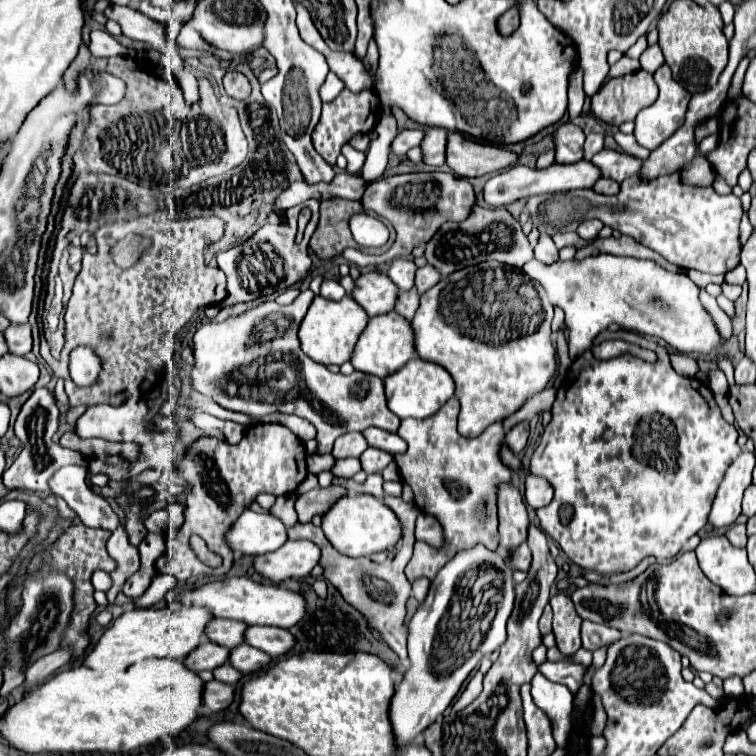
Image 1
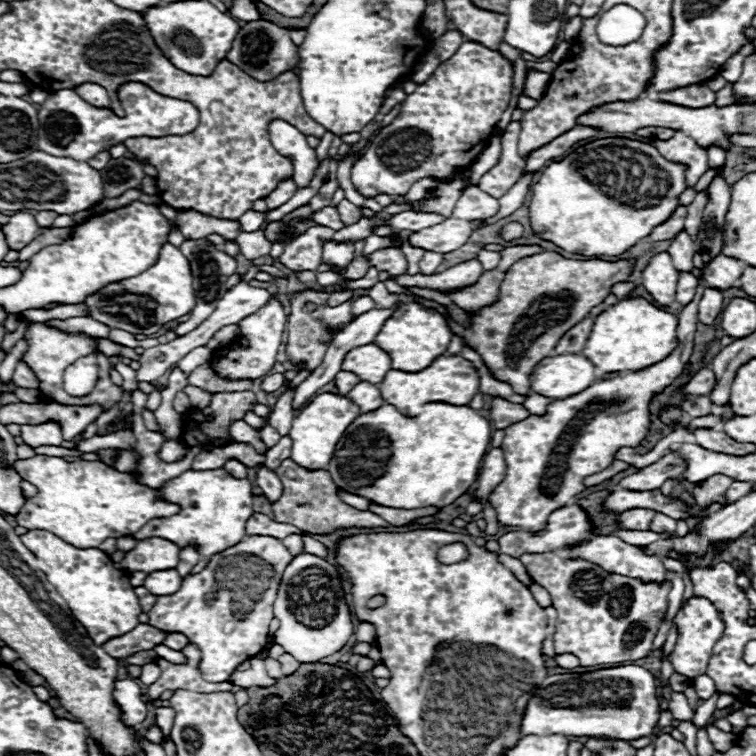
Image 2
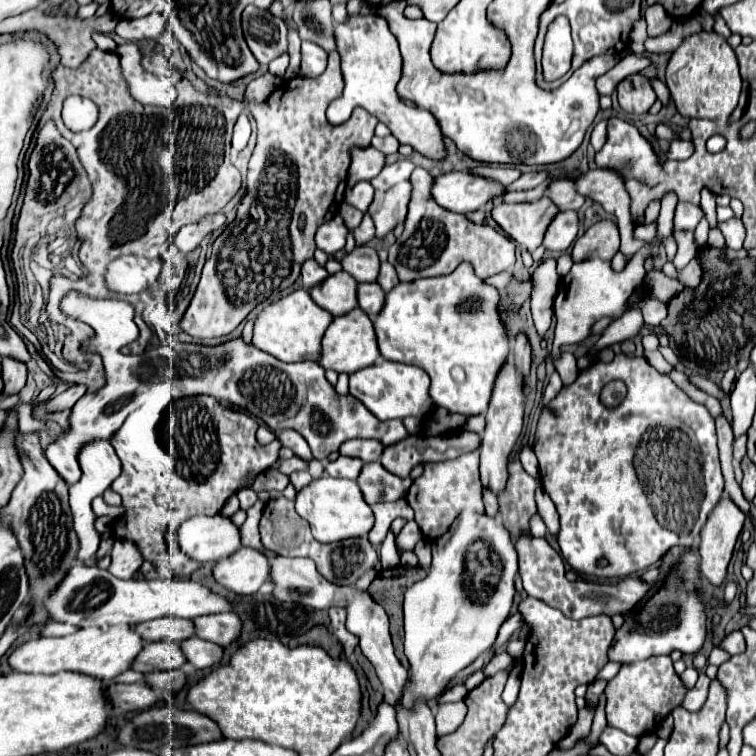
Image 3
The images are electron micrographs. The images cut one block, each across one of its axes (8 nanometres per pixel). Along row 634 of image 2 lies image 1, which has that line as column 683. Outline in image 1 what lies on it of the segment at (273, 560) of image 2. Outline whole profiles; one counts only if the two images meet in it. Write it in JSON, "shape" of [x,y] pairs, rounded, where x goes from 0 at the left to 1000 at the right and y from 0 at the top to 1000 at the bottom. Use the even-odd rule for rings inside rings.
{"shape":[[[899,228],[868,235],[862,241],[844,241],[844,235],[828,235],[820,243],[820,254],[812,259],[796,259],[786,251],[757,251],[749,257],[728,259],[728,270],[722,270],[720,280],[720,262],[712,267],[712,283],[706,283],[706,294],[712,302],[725,302],[728,307],[759,307],[762,291],[775,288],[791,288],[802,299],[841,315],[847,323],[862,328],[873,339],[878,339],[886,349],[899,352],[905,357],[926,357],[937,362],[960,362],[971,357],[979,349],[979,288],[981,288],[981,272],[979,262],[974,259],[952,259],[944,254],[942,246],[926,249],[926,246],[905,246],[899,241]]]}

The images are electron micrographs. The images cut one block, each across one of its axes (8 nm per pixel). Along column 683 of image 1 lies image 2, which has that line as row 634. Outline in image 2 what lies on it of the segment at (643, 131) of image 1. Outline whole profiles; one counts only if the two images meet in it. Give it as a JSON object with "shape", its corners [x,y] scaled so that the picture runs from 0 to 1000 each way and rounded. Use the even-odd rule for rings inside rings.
{"shape":[[[40,701],[29,709],[29,717],[50,741],[56,741],[50,751],[87,791],[98,817],[114,831],[124,852],[135,854],[140,847],[146,847],[146,841],[159,841],[161,836],[172,836],[172,831],[185,825],[183,815],[188,812],[188,804],[183,788],[177,786],[177,775],[169,770],[169,757],[153,754],[140,730],[130,725],[98,725],[58,701]]]}

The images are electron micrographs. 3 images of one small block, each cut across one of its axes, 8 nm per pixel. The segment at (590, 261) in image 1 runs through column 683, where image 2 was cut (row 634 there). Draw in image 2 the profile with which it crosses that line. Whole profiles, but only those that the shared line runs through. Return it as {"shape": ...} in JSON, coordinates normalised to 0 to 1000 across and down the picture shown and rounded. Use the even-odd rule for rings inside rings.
{"shape":[[[394,733],[378,749],[362,794],[362,815],[368,817],[370,831],[362,836],[360,849],[370,852],[376,862],[389,868],[397,878],[415,878],[447,862],[468,839],[466,812],[455,794],[444,749],[413,733]]]}

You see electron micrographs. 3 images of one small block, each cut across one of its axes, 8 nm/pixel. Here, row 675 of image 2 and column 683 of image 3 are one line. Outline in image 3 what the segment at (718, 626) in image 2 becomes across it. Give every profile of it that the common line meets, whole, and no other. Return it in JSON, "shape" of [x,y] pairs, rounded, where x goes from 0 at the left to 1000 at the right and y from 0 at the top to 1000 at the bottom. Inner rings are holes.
{"shape":[[[860,868],[847,876],[823,878],[820,889],[802,905],[802,952],[804,960],[817,963],[839,976],[852,971],[862,971],[865,963],[884,947],[892,937],[897,937],[913,910],[894,892],[886,868]]]}

